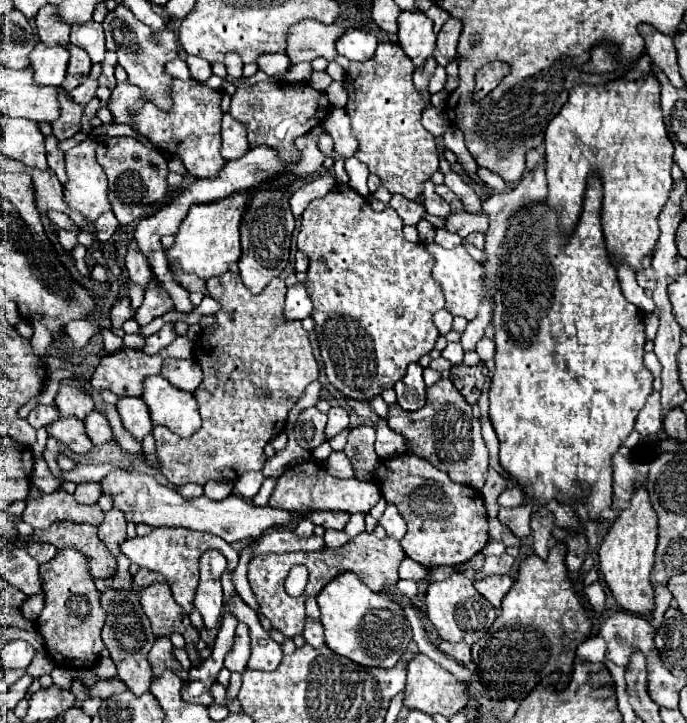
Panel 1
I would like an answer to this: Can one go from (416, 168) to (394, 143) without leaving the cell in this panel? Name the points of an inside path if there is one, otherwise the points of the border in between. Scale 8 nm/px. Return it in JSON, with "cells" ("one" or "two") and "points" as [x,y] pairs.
{"cells":"one","points":[[408,150]]}

